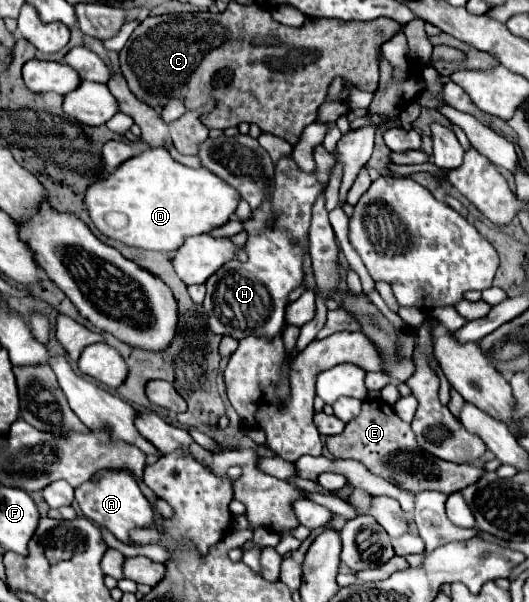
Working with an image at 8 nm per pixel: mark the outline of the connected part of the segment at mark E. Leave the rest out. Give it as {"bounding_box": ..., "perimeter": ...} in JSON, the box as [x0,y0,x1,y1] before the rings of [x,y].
{"bounding_box":[327,400,483,494],"perimeter":[[[367,400],[361,406],[361,414],[353,418],[347,428],[337,436],[327,436],[327,450],[335,458],[351,458],[361,462],[371,474],[395,484],[405,492],[425,492],[437,490],[445,494],[461,492],[463,488],[475,484],[483,474],[481,464],[453,464],[433,454],[427,454],[415,440],[415,434],[407,422],[397,418],[393,408],[383,400]]]}

